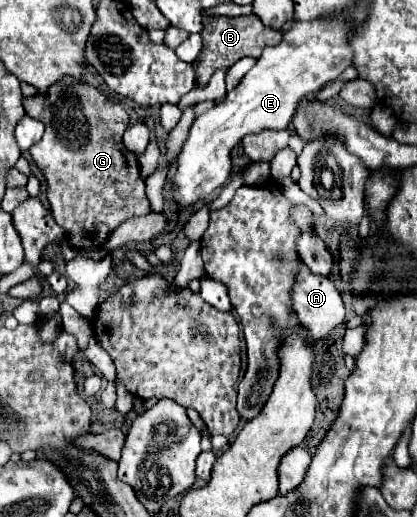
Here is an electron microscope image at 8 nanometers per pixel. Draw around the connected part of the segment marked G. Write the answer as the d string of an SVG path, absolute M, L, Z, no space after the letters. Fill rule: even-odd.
M65 77L59 85L53 85L47 91L47 97L31 97L23 101L25 113L45 125L45 135L35 143L29 153L35 165L41 169L47 183L47 201L49 211L57 225L65 231L65 239L75 249L101 249L113 229L123 221L139 215L147 215L149 199L145 195L145 181L139 173L137 155L123 145L123 133L129 127L129 115L121 105L111 103L103 93L87 83L75 83Z

